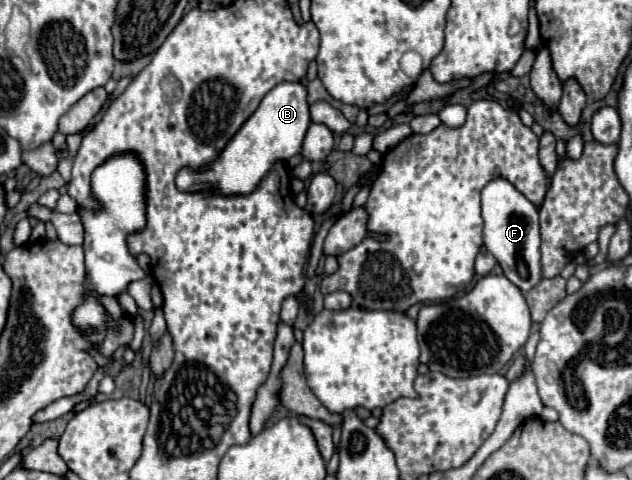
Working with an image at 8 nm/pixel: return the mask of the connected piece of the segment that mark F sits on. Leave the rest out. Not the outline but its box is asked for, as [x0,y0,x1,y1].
[482,179,542,293]

